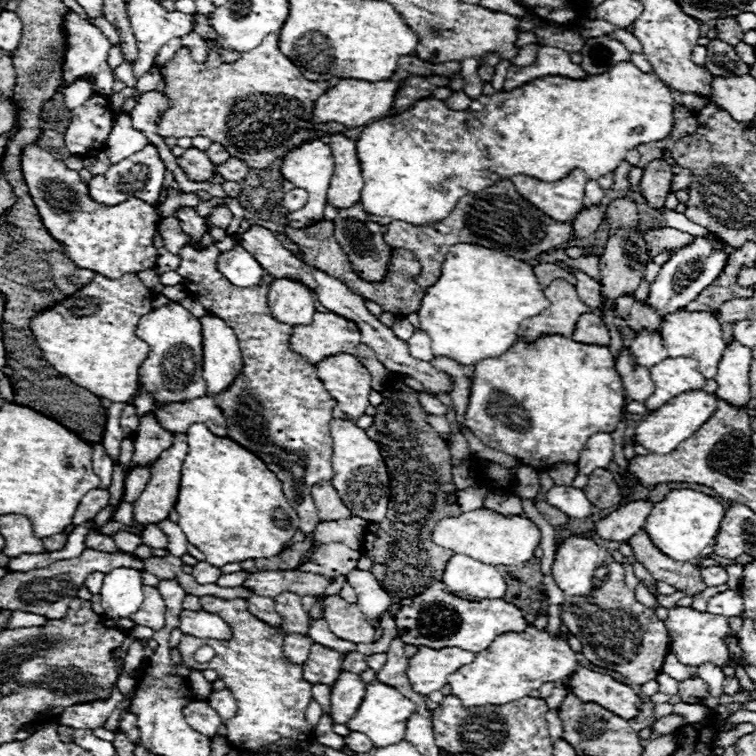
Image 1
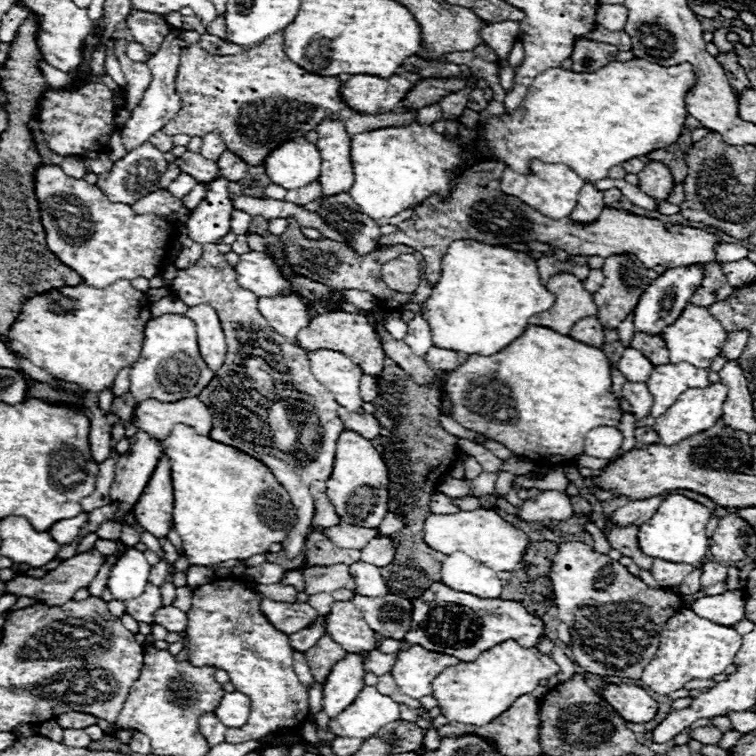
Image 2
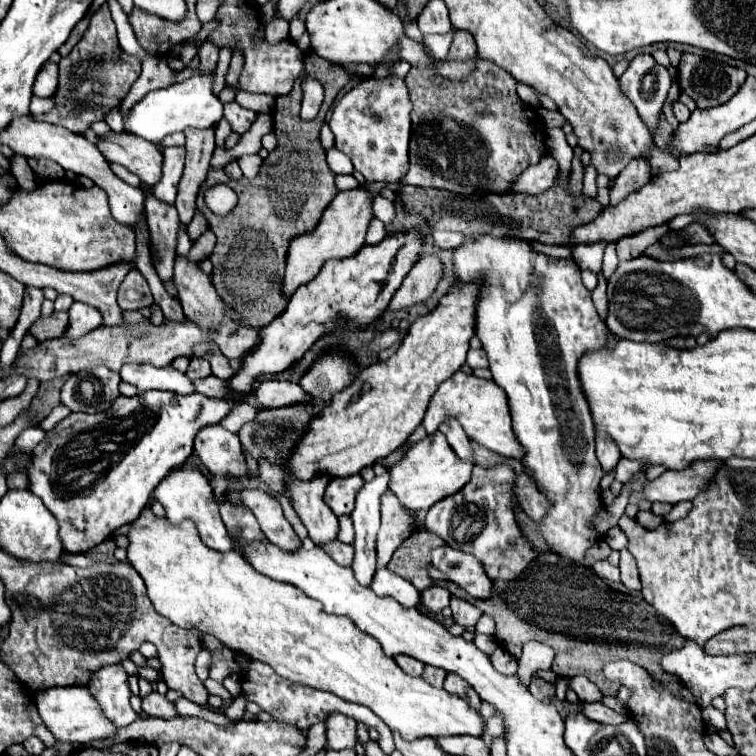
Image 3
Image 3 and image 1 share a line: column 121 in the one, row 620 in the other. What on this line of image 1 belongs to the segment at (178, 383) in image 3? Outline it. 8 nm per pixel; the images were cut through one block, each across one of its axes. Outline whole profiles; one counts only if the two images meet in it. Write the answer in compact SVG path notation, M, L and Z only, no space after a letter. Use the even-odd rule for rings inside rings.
M354 568L346 576L346 580L356 590L356 596L358 596L356 604L362 608L366 618L376 626L376 618L378 618L380 612L384 612L388 608L390 596L382 590L382 586L374 578L374 574L370 574L368 570Z

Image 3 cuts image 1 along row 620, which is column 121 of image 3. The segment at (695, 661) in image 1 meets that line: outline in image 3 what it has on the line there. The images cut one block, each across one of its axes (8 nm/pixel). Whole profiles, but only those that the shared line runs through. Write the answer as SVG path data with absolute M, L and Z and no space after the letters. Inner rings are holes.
M122 664L102 666L102 670L92 672L88 682L88 692L100 702L100 710L116 722L116 728L128 726L132 720L138 720L138 714L130 708L131 691L128 674Z

